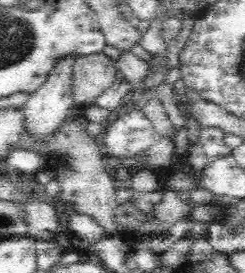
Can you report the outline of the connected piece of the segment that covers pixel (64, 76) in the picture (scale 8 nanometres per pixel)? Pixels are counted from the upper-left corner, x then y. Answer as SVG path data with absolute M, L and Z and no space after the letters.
M64 54L54 62L48 78L38 86L38 90L31 93L30 100L25 103L24 116L25 128L35 138L46 138L50 132L56 132L58 126L64 122L66 114L75 110L73 101L72 78L73 69L79 56L77 54Z

